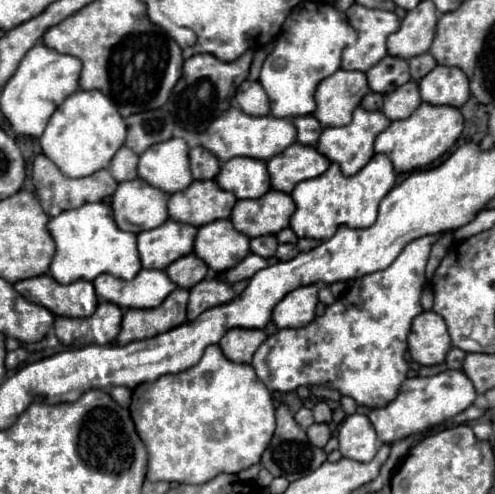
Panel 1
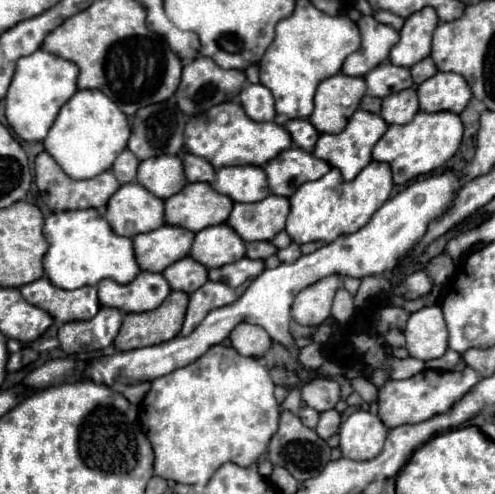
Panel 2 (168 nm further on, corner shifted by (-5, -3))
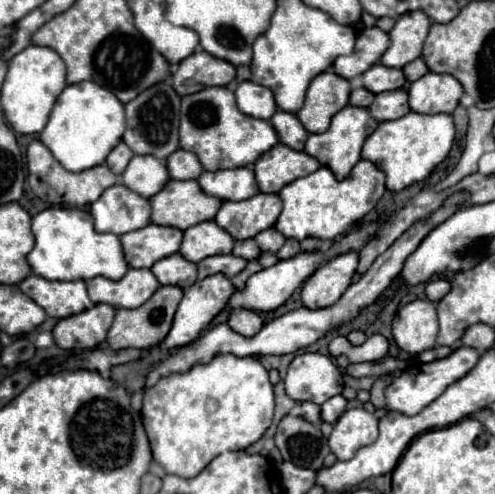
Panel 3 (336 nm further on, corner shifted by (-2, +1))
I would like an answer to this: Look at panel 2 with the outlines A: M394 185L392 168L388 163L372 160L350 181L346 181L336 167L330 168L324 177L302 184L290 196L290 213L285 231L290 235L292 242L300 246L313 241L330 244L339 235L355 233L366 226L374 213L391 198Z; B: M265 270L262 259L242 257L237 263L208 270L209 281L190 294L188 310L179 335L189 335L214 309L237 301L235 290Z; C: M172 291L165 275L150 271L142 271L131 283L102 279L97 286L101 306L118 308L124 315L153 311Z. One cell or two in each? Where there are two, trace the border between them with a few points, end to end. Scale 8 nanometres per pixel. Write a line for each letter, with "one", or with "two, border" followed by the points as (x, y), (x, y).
A: one
B: two, border (209, 280), (219, 280), (234, 290)
C: one

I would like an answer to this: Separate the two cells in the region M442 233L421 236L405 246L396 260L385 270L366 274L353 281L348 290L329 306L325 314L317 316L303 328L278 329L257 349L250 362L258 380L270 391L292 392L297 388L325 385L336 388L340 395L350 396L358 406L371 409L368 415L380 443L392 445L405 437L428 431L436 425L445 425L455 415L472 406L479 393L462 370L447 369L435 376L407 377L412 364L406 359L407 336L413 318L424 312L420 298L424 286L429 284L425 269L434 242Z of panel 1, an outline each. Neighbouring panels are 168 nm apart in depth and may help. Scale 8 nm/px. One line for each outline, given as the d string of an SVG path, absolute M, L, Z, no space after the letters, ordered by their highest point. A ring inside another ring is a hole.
M442 233L421 236L405 246L396 260L385 270L366 274L353 281L348 290L329 306L325 314L317 316L303 328L278 329L257 349L250 362L258 380L270 391L292 392L297 388L312 385L325 385L336 388L340 395L350 396L358 406L368 409L389 404L397 396L401 383L407 379L412 364L406 359L407 336L413 318L424 312L420 298L424 286L429 284L425 269L434 242Z
M447 369L435 376L411 377L403 381L397 396L386 406L372 408L368 415L380 443L392 445L405 437L428 431L436 425L445 425L455 415L472 406L479 393L462 370Z

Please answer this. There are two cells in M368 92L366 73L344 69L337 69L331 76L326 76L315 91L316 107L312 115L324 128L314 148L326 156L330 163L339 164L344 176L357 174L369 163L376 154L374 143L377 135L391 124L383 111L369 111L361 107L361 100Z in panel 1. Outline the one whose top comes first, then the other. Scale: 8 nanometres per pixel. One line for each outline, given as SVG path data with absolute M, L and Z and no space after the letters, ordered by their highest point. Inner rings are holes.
M337 69L318 84L312 115L324 127L346 126L368 92L366 73Z
M359 105L352 114L352 120L346 126L324 127L314 148L326 156L330 163L339 164L344 176L353 176L360 172L361 168L364 168L376 154L374 143L377 135L387 129L389 124L391 121L386 118L383 111L365 110Z

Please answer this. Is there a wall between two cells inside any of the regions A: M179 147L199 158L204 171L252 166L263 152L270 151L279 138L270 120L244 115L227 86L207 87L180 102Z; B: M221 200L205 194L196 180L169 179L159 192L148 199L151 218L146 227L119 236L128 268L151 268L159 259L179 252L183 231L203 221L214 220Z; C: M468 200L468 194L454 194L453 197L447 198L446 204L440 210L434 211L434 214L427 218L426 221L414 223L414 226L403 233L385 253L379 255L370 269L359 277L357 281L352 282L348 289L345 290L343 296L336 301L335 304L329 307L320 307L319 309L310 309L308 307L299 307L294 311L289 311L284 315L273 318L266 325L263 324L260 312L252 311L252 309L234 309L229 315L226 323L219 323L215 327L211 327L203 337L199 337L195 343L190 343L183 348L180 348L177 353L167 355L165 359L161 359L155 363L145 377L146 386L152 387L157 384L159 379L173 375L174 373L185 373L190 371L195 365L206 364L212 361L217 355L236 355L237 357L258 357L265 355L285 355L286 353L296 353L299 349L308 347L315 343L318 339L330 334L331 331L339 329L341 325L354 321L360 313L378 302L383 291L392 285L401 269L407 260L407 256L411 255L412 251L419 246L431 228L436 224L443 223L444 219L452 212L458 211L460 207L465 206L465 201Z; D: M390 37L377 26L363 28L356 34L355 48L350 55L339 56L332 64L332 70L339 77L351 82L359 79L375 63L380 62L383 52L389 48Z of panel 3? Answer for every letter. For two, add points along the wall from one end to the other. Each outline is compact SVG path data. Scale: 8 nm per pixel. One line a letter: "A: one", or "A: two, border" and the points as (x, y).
A: one
B: two, border (149, 222), (174, 226), (182, 231)
C: two, border (226, 324), (236, 332), (247, 336), (256, 333), (264, 325)
D: one

